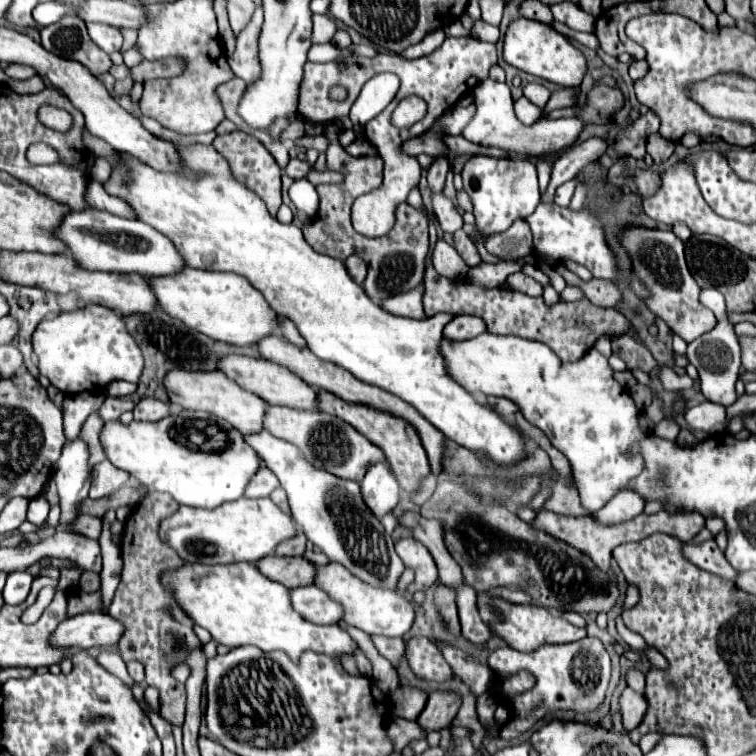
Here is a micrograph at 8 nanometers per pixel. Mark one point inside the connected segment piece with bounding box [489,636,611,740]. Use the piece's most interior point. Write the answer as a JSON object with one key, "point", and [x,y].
{"point":[575,675]}

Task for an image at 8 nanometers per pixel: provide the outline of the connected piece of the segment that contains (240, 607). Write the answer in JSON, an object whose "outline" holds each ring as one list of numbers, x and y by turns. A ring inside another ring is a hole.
{"outline":[[183,564,163,572,161,584,169,588,177,606,195,624,209,630,213,640,229,648,251,644,265,652,285,650,293,660,297,660,303,650,329,654,333,658,357,650,357,644,339,626,315,626,297,616,289,604,289,590,283,584,265,578,253,564]]}

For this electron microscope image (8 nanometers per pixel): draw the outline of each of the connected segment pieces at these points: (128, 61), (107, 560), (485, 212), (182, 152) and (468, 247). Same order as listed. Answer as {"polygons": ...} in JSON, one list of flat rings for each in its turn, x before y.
{"polygons":[[[135,44,133,48,129,48,129,50,125,50,125,52,123,52,123,58,125,58,125,66,129,66,129,68,143,62,143,56,141,56,141,52,137,50,137,44]],[[107,512,103,516,103,536,99,538,101,550,103,550,103,570,101,570,101,612,107,614,107,608,113,600,113,594,117,590,119,584,119,576,121,576,121,556,119,556,119,548,111,542,111,532,109,532,109,524,115,520,115,512]],[[473,156,463,168,463,188,473,202,475,228,483,238,505,232,515,220,525,220,539,206,541,192,537,170,531,160,495,160,491,156]],[[195,144,195,146,175,146,175,150,185,164,183,168,197,174,195,178,189,178,183,172,159,172,149,168,135,156,119,154,117,164,111,170,111,178,103,186,107,194,125,200,133,208,137,220,153,226,155,230,163,232,163,236,173,240,177,252,185,260,185,266,201,268,201,270,235,272,247,278,251,286,263,294,267,304,277,314,289,318,297,326,299,334,307,342,307,348,317,358,343,366,355,378,379,386,399,396,401,400,409,402,437,430,441,430,447,438,455,440,457,444,471,450,485,452,497,464,511,464,527,452,525,440,523,436,519,436,515,428,507,426,493,410,479,404,469,392,465,392,459,384,455,384,449,378,445,362,441,360,439,354,439,340,445,324,453,320,453,314,439,312,433,318,413,320,413,318,399,318,385,312,381,306,369,300,369,296,361,286,357,286,351,280,341,260,315,252,305,242,297,226,281,224,277,218,271,218,271,214,265,208,265,202,253,190,249,190,245,184,233,178,227,160,221,154,217,154,215,148]],[[457,230,457,232,453,234,453,238,455,238,455,250,461,254,461,258,465,260,465,264,467,264,469,268,479,266,481,256,479,256,475,244,467,238,467,234,465,234,463,230]]]}

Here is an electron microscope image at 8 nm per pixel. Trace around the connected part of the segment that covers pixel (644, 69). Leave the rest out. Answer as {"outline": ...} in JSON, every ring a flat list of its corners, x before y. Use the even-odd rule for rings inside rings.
{"outline":[[635,60,629,67,629,75,635,81,644,77,649,70,646,60]]}

